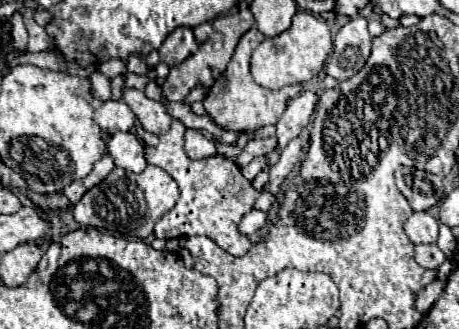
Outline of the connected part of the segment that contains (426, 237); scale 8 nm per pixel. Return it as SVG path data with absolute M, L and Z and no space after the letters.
M414 212L404 224L404 232L414 244L434 244L438 238L438 220L428 212Z

